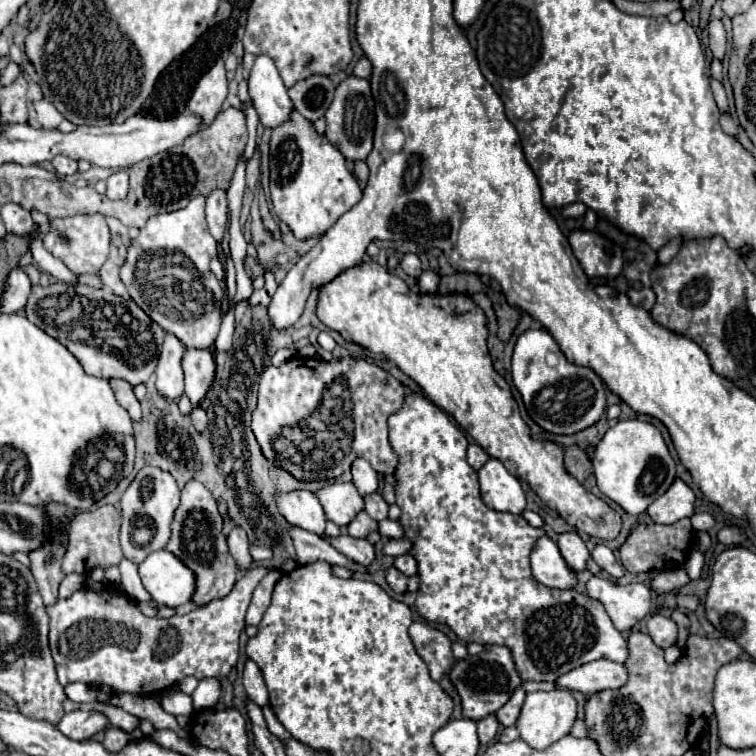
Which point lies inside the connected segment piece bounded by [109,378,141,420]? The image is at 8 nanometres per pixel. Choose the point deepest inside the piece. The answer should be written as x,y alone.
124,393

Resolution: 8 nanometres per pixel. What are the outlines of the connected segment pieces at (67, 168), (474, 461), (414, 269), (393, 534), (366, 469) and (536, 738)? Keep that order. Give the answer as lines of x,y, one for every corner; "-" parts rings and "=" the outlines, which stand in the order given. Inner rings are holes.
55,156
51,160
51,164
55,166
57,174
61,174
61,176
73,176
77,172
77,162
67,158
67,156
=
471,444
469,450
467,450
467,460
469,460
469,464
471,464
475,470
481,470
481,468
485,466
485,462
489,460
489,454
487,454
481,446
=
405,254
403,256
403,260
401,260
401,268
409,274
409,276
413,276
413,278
419,278
419,274
421,274
421,260
419,260
419,256
417,254
=
381,520
379,522
379,534
385,536
385,538
403,538
405,536
405,530
401,526
401,522
397,520
=
357,458
353,462
351,474
353,474
353,484
357,486
357,490
363,496
377,492
377,488
379,488
379,474
373,470
373,466
365,458
=
555,688
553,692
529,692
525,696
521,716
517,720
517,730
521,734
521,740
525,740
531,748
543,750
553,742
561,740
563,736
567,736
571,732
575,718
577,718
577,700
569,690

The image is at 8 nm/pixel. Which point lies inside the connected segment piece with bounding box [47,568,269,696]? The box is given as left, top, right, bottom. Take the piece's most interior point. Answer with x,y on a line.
99,637

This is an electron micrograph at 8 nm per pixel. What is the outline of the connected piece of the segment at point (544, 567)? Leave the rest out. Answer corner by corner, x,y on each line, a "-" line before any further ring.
547,536
539,538
531,552
531,570
535,580
547,588
571,590
579,582
577,572
567,566
557,544

